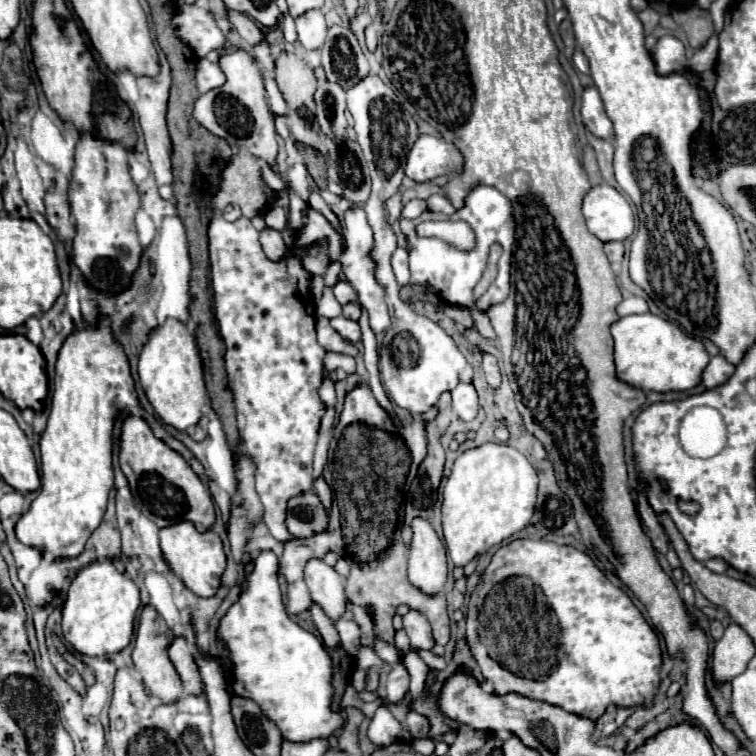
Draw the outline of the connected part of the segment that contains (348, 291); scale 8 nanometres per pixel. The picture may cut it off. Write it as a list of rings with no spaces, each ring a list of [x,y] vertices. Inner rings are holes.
[[[336,282],[334,286],[334,296],[340,304],[348,304],[348,302],[356,302],[358,294],[354,292],[354,288],[348,282]]]

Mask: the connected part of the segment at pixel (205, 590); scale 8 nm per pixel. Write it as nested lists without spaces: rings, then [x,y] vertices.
[[[178,522],[174,526],[160,530],[160,548],[170,564],[172,572],[196,594],[196,596],[214,596],[220,588],[220,578],[226,570],[226,554],[222,540],[216,532],[208,530],[200,534],[192,522]]]

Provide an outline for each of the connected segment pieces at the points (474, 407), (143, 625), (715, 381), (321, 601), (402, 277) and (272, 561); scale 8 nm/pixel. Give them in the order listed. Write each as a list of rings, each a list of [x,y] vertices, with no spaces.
[[[458,384],[452,390],[452,410],[462,420],[474,420],[478,414],[478,394],[472,384]]]
[[[150,604],[144,606],[144,610],[140,614],[140,624],[138,624],[138,632],[136,632],[136,648],[132,652],[132,660],[134,660],[136,670],[142,674],[146,688],[154,696],[158,696],[162,702],[176,702],[182,696],[182,680],[178,678],[178,672],[174,670],[174,664],[170,662],[170,658],[166,654],[172,640],[174,640],[174,634],[168,628],[168,624],[164,622],[164,618]]]
[[[718,354],[706,366],[706,370],[702,374],[702,384],[706,388],[716,388],[722,382],[728,382],[730,374],[734,374],[734,370],[736,370],[736,366],[730,364],[730,362],[726,362],[726,358],[722,358],[722,354]]]
[[[310,560],[304,574],[310,598],[324,610],[324,614],[332,622],[338,622],[344,616],[348,604],[342,576],[322,560]]]
[[[396,248],[392,254],[392,268],[396,274],[396,280],[400,286],[410,284],[410,272],[408,272],[408,252],[404,248]]]
[[[262,552],[254,560],[254,570],[248,576],[248,588],[240,594],[238,602],[230,606],[220,620],[218,640],[228,648],[232,660],[232,692],[240,698],[254,700],[262,714],[270,718],[288,742],[310,742],[314,738],[326,738],[342,726],[342,716],[330,710],[332,702],[332,662],[324,644],[310,632],[302,630],[286,614],[282,592],[278,586],[278,558],[274,552]]]

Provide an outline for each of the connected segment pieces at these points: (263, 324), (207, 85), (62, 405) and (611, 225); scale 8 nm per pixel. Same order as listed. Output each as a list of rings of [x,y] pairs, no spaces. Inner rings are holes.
[[[308,210],[308,222],[306,226],[298,232],[296,236],[296,246],[298,246],[298,258],[292,260],[292,256],[284,258],[282,262],[272,262],[266,258],[266,254],[262,252],[260,248],[260,240],[258,240],[258,230],[252,226],[252,222],[248,218],[238,218],[236,222],[228,222],[224,218],[214,218],[208,226],[208,244],[210,244],[210,266],[212,266],[212,288],[214,288],[214,314],[216,314],[216,320],[218,320],[218,328],[220,328],[220,334],[224,338],[224,344],[226,344],[226,354],[224,354],[224,360],[226,360],[226,372],[228,372],[228,386],[234,394],[234,404],[236,404],[236,412],[238,412],[238,418],[240,418],[240,440],[244,442],[244,448],[246,448],[246,456],[256,464],[256,490],[262,498],[262,504],[266,508],[266,514],[264,514],[264,524],[268,526],[270,534],[280,540],[280,542],[288,542],[292,540],[292,536],[288,534],[286,530],[286,502],[292,498],[292,496],[298,496],[302,492],[306,492],[312,488],[312,460],[314,460],[314,450],[316,450],[316,440],[318,440],[318,428],[320,428],[320,420],[326,412],[326,404],[320,400],[318,396],[318,388],[322,384],[322,360],[324,360],[324,354],[326,350],[316,342],[316,318],[314,318],[314,300],[312,300],[312,294],[310,294],[310,274],[302,268],[302,258],[308,250],[308,246],[312,246],[316,240],[322,240],[322,238],[328,238],[328,252],[330,252],[330,260],[338,260],[340,254],[342,254],[342,248],[340,248],[340,236],[334,232],[334,228],[330,226],[330,222],[318,214],[316,210]]]
[[[202,58],[198,62],[198,68],[196,68],[196,86],[198,86],[200,94],[204,94],[204,92],[208,92],[212,88],[222,86],[224,80],[226,78],[224,78],[224,74],[222,74],[222,70],[220,70],[218,64],[208,62],[206,58]]]
[[[100,314],[96,326],[84,324],[76,328],[58,352],[52,412],[40,438],[42,486],[30,510],[22,514],[16,524],[16,536],[20,542],[36,546],[42,552],[52,552],[56,558],[72,558],[84,550],[86,540],[102,522],[108,492],[114,486],[114,422],[120,412],[128,408],[140,408],[138,416],[152,426],[156,438],[182,454],[200,480],[208,488],[214,488],[214,482],[206,476],[200,460],[180,440],[168,436],[164,426],[142,408],[130,374],[128,356],[114,334],[110,334],[110,326],[106,326],[106,318]]]
[[[606,182],[592,186],[584,196],[584,218],[588,230],[602,242],[624,240],[634,232],[630,202]]]

